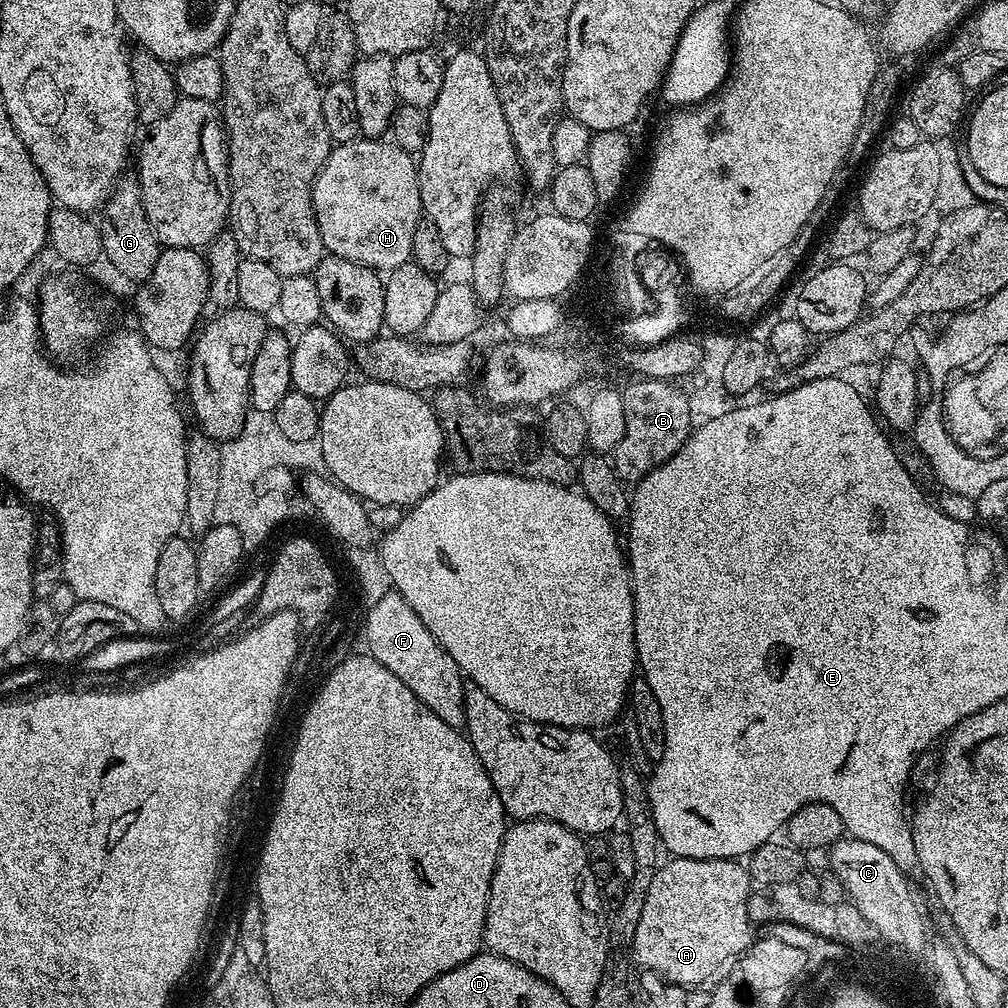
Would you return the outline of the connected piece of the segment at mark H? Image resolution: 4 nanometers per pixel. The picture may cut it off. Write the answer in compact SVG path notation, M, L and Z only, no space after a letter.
M357 138L336 144L312 184L312 205L325 253L387 274L412 259L414 230L422 218L417 161L413 153L403 152L396 143L384 138Z

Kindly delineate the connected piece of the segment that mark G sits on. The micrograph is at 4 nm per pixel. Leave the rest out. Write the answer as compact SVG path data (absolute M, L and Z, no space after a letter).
M121 179L113 188L102 209L104 224L99 225L100 247L102 256L107 263L128 272L130 276L144 276L154 270L154 262L158 262L162 245L156 239L154 230L146 218L146 210L142 206L139 179Z

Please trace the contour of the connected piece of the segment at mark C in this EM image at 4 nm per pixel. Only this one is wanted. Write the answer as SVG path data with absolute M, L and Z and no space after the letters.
M840 837L828 850L831 873L843 882L849 903L861 911L862 916L872 924L873 931L884 936L892 945L904 950L905 955L918 958L928 946L926 926L919 906L907 882L907 875L897 865L895 857L886 854L870 842L856 837Z

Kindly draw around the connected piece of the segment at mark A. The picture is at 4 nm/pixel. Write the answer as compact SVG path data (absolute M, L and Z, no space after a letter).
M672 858L669 861L669 864L661 863L656 869L638 920L630 956L635 963L637 960L641 964L639 967L643 971L652 971L670 984L691 986L710 979L719 964L727 965L735 961L753 945L754 925L748 917L748 900L752 897L753 881L749 869L736 860Z

